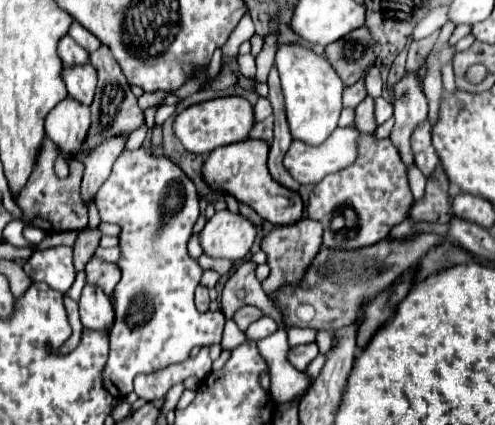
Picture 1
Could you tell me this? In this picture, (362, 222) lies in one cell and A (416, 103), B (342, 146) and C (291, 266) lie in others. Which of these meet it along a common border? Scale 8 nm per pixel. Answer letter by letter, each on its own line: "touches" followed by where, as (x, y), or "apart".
A: touches (398, 153)
B: touches (345, 167)
C: touches (321, 226)

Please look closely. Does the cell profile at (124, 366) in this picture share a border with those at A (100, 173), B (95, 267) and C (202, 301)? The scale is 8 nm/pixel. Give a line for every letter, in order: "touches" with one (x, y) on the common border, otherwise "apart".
A: touches (106, 178)
B: touches (118, 280)
C: touches (194, 301)

